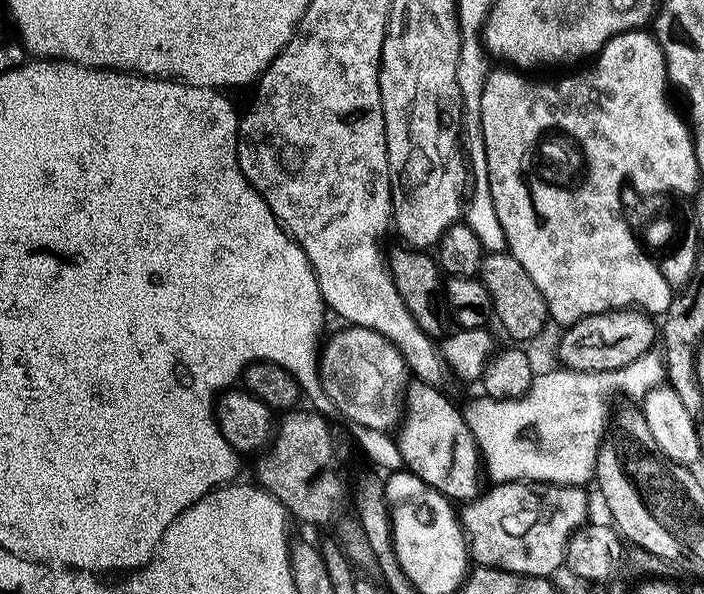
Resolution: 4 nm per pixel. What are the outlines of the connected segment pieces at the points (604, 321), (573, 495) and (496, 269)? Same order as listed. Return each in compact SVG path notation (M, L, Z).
M616 309L612 312L607 312L606 314L600 315L592 315L590 318L583 319L582 322L573 324L571 328L567 329L562 335L563 338L560 342L560 358L563 362L561 364L565 369L574 372L584 372L584 373L606 373L606 372L616 372L618 369L625 369L626 366L632 365L634 362L638 360L638 358L642 356L649 355L653 348L652 346L655 344L657 345L658 342L658 328L654 326L655 321L648 317L645 313L642 313L638 310L633 309Z
M521 482L519 484L496 484L492 489L485 491L483 494L476 497L475 500L465 503L462 511L459 513L460 524L464 527L464 535L468 537L470 545L470 556L479 567L493 568L494 570L502 570L510 574L518 574L519 576L538 576L541 578L555 577L555 572L559 568L563 569L568 557L568 543L577 532L585 527L584 524L584 488L562 488L558 484L529 484Z
M504 252L485 255L478 268L478 278L492 295L495 319L497 321L500 319L501 326L508 331L512 342L520 346L528 346L524 344L538 339L543 334L544 327L549 327L550 317L546 298L542 298L542 290L534 286L530 274L526 274L526 269L522 266L522 262L518 262L518 258Z

